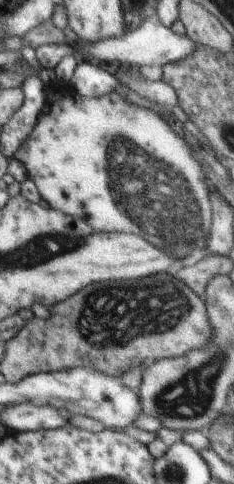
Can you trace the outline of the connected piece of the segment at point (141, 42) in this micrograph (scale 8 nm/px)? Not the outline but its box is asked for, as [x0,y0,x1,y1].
[36,18,201,70]

